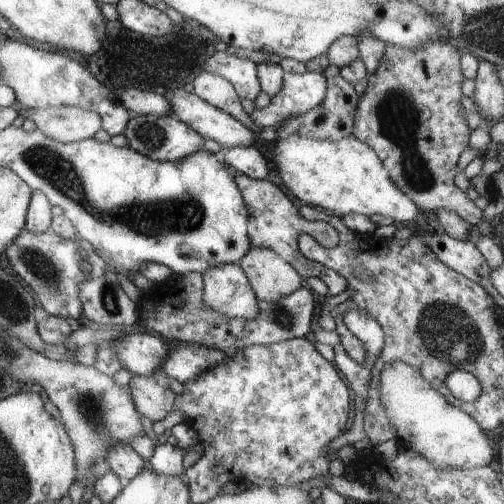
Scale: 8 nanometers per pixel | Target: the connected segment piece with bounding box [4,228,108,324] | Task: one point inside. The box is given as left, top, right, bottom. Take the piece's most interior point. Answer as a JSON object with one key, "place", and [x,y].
{"place":[52,267]}

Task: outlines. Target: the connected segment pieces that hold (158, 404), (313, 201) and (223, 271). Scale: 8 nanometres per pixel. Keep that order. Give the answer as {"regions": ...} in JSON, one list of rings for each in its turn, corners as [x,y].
{"regions":[[[[162,371],[149,375],[130,374],[131,380],[126,388],[140,415],[155,423],[174,410],[175,394],[170,386],[172,377]]],[[[292,135],[287,139],[275,140],[271,154],[284,188],[290,192],[290,196],[296,196],[304,204],[320,206],[341,218],[343,215],[358,213],[369,217],[390,217],[398,222],[410,222],[421,212],[392,182],[374,149],[360,142],[354,135],[337,141]]],[[[239,263],[207,268],[201,275],[207,307],[235,319],[257,317],[259,300]]]]}

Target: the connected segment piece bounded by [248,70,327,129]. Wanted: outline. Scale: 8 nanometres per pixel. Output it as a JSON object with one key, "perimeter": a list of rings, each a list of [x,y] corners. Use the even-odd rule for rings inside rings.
{"perimeter":[[[307,70],[300,74],[286,71],[282,88],[277,95],[271,97],[271,103],[261,109],[255,107],[248,118],[262,129],[266,126],[278,128],[286,119],[304,114],[324,100],[326,79],[319,72]]]}

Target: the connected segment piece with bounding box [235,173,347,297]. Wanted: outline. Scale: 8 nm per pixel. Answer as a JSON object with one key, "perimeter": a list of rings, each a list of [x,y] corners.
{"perimeter":[[[240,173],[235,174],[235,181],[248,211],[247,233],[251,246],[277,252],[302,278],[316,277],[323,280],[328,287],[329,297],[344,292],[347,280],[341,274],[323,264],[308,260],[298,248],[298,237],[304,233],[313,236],[321,247],[334,248],[339,243],[339,232],[336,228],[326,221],[307,221],[299,213],[299,207],[272,182],[253,179]]]}

